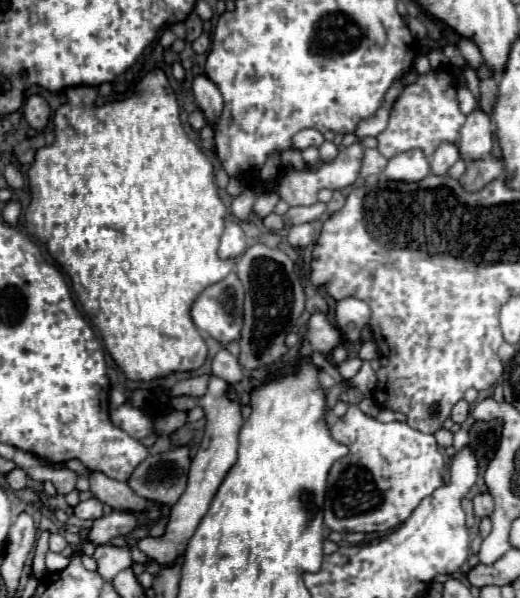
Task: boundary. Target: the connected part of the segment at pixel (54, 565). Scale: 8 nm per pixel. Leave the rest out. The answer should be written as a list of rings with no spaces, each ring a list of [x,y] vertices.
[[[49,551],[45,558],[45,564],[50,572],[62,571],[69,564],[69,556]]]

